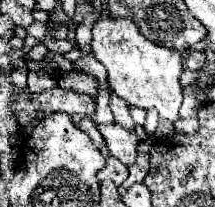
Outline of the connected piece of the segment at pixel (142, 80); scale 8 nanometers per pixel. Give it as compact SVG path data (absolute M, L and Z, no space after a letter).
M103 18L93 24L91 40L93 56L107 70L109 90L123 98L131 106L143 110L157 108L161 120L177 122L179 106L183 102L183 90L179 84L179 74L183 72L183 58L179 52L155 46L137 30L131 18Z

